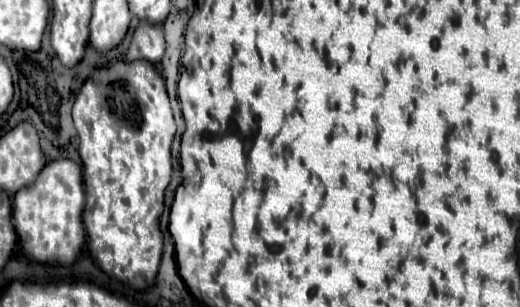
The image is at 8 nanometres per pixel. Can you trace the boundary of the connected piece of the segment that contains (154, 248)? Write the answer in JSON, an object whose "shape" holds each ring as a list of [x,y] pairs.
{"shape":[[[117,61],[109,67],[97,69],[95,79],[85,81],[75,99],[73,123],[79,135],[79,155],[83,161],[87,197],[83,223],[89,235],[89,253],[91,257],[95,257],[103,273],[143,291],[155,283],[159,271],[163,255],[163,235],[159,231],[159,217],[173,171],[171,145],[175,137],[175,119],[165,91],[165,83],[147,61]]]}

